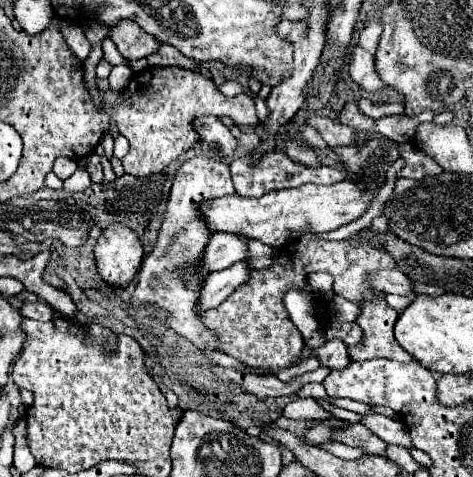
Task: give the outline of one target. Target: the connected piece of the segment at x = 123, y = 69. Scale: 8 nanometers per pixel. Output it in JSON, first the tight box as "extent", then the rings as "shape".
{"extent":[109,65,133,93],"shape":[[[117,65],[117,67],[113,67],[113,71],[111,71],[111,75],[109,75],[111,91],[113,91],[113,93],[121,93],[121,91],[129,85],[131,75],[133,75],[133,73],[129,71],[127,65]]]}

